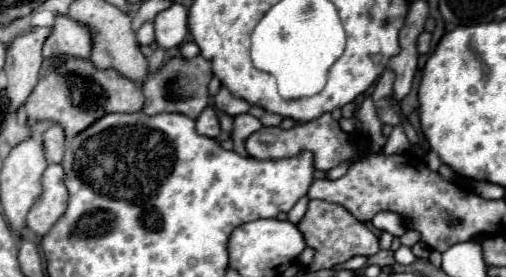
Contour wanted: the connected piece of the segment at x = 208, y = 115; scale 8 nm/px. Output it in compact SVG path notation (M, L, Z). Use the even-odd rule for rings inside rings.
M207 107L199 115L199 119L197 119L197 133L207 135L207 137L217 137L221 133L219 117L217 117L217 109L215 107Z

